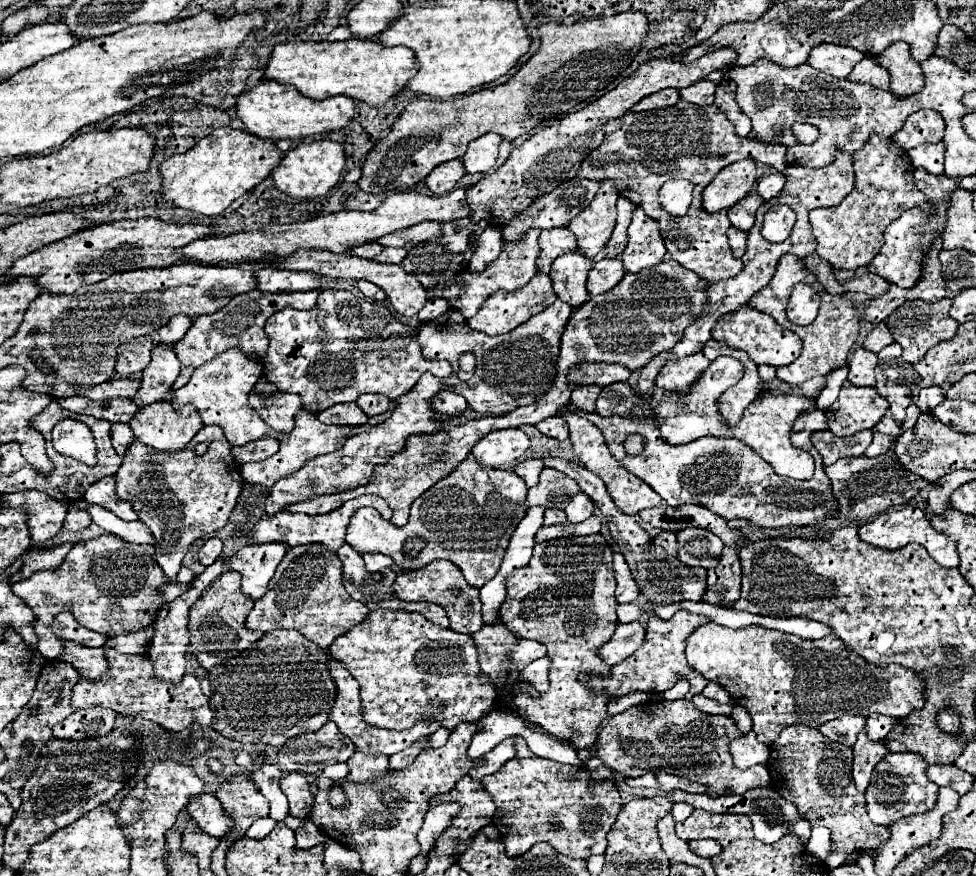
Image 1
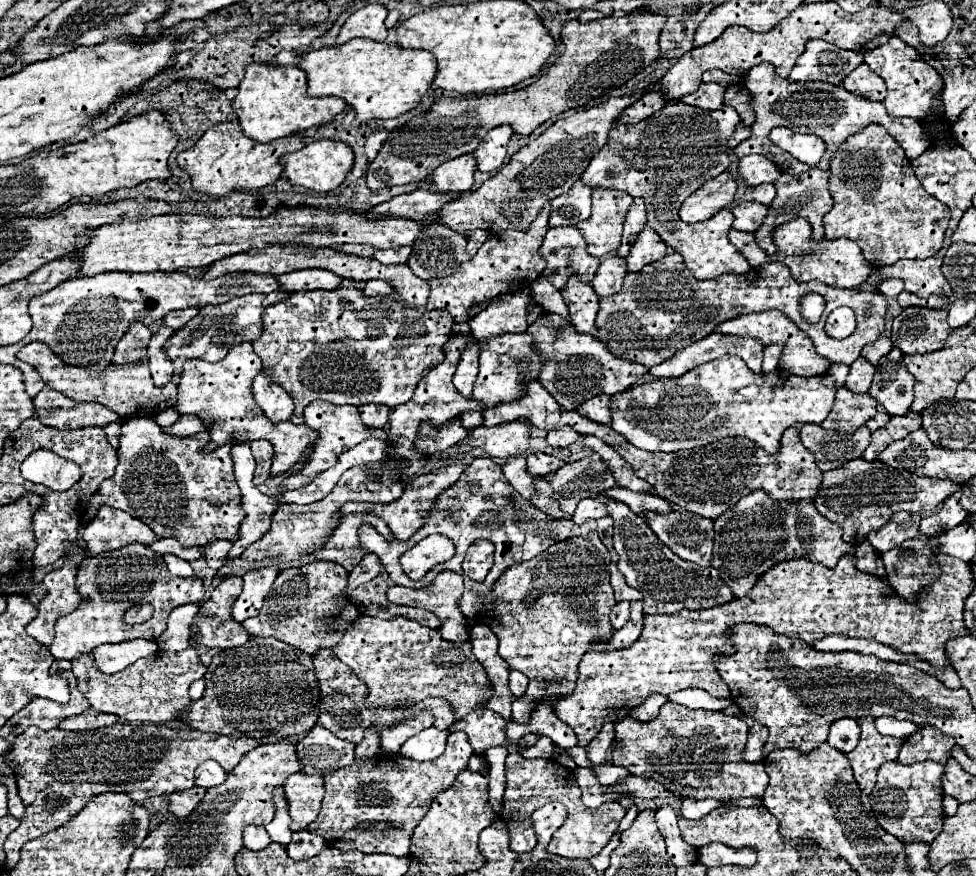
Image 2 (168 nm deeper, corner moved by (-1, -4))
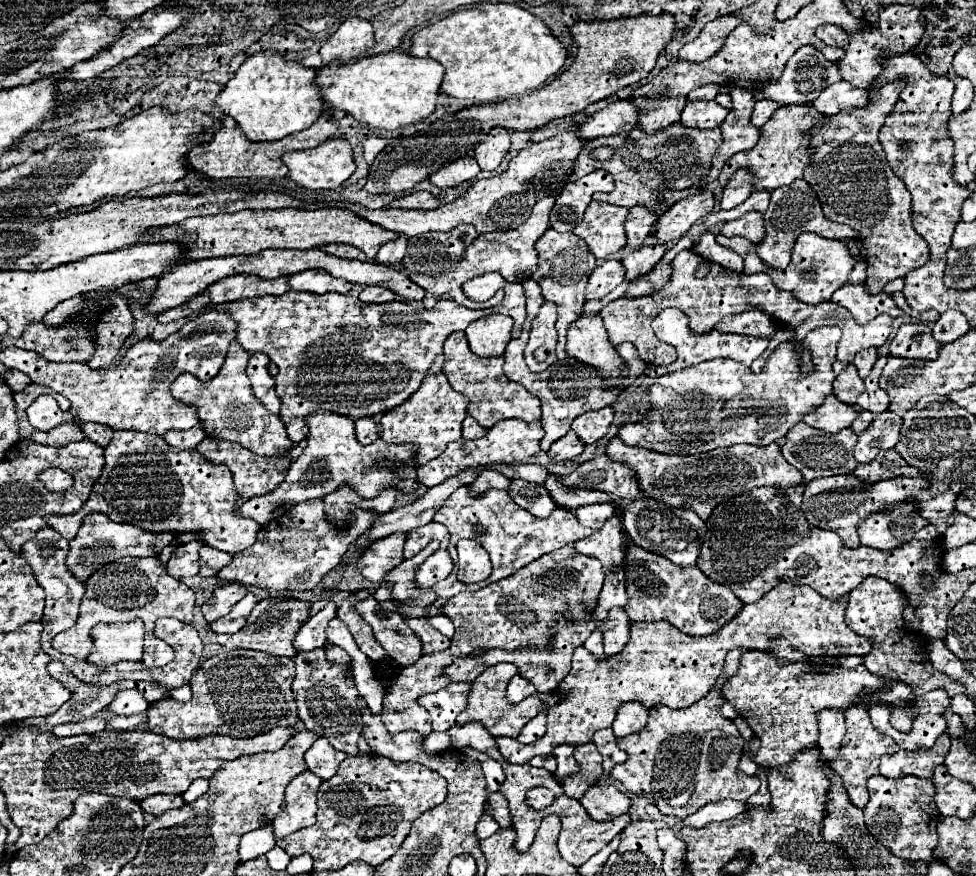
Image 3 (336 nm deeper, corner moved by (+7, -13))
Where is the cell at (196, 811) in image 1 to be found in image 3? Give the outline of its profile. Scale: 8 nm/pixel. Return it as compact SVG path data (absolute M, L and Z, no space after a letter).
M152 795L152 797L146 797L144 801L140 801L140 807L154 817L160 817L162 813L166 813L170 809L178 809L182 805L184 805L184 799L180 795Z

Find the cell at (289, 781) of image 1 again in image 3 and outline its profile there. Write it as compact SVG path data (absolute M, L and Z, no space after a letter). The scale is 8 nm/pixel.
M310 771L300 773L300 777L294 777L288 783L286 809L284 813L280 813L280 817L276 817L276 821L272 821L276 837L286 837L316 823L316 793L320 783L322 779Z

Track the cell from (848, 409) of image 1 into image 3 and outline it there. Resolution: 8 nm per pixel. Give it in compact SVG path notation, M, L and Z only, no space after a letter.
M830 395L824 405L820 405L820 409L814 409L810 413L808 419L804 419L810 427L822 429L822 431L830 431L830 433L838 433L840 429L846 429L852 425L852 421L856 419L858 411L852 405L846 405L842 401L838 401L834 395Z

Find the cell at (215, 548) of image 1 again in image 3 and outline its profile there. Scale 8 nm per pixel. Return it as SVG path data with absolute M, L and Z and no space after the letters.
M204 545L200 549L200 575L202 577L216 577L222 567L226 567L232 561L230 553L224 553L220 549L212 549Z

